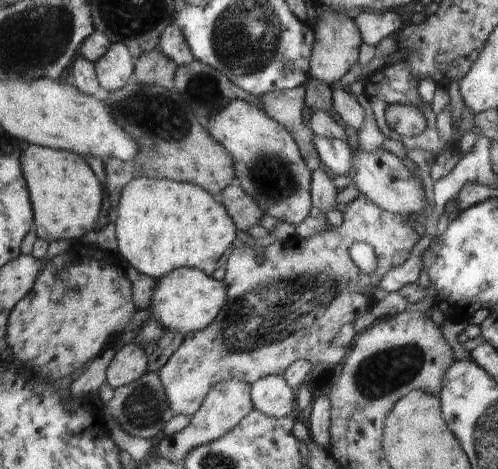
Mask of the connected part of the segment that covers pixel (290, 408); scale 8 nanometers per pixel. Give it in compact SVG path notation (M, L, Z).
M269 375L251 384L255 408L272 417L289 416L296 411L296 392L289 388L284 375Z

